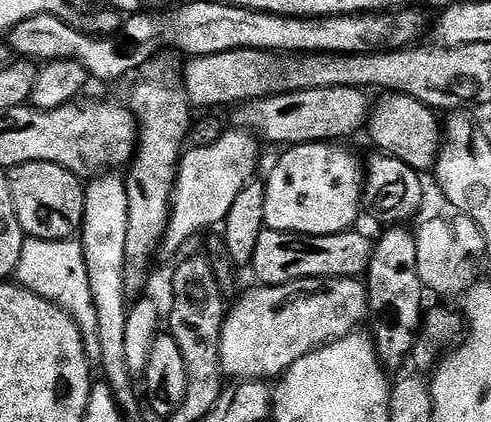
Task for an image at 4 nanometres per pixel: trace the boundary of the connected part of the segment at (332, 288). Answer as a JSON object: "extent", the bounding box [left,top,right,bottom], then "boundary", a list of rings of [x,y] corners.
{"extent":[221,278,369,381],"boundary":[[[362,278],[354,279],[303,279],[277,286],[256,286],[247,292],[223,320],[221,359],[224,376],[235,381],[261,381],[280,378],[294,361],[309,352],[352,334],[362,319],[369,315],[367,284]]]}

